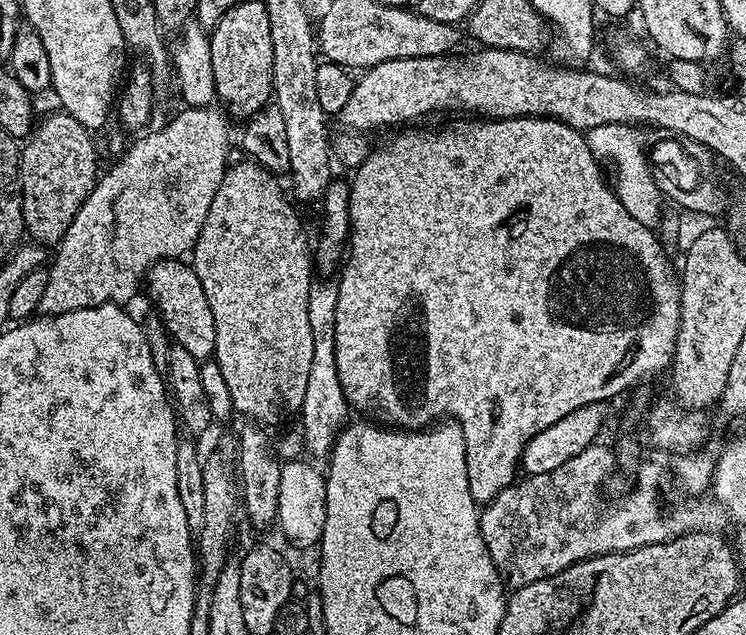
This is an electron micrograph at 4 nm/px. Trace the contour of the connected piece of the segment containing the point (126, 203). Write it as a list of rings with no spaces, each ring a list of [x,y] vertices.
[[[184,106],[181,109],[181,112],[165,128],[160,128],[157,132],[148,130],[143,134],[137,135],[133,139],[136,141],[132,145],[129,143],[119,155],[121,157],[120,161],[105,176],[103,173],[97,179],[96,185],[92,187],[92,192],[86,198],[86,202],[78,210],[78,214],[74,214],[74,222],[70,222],[70,230],[66,230],[66,234],[61,238],[54,255],[51,257],[50,267],[48,268],[48,285],[45,293],[42,294],[42,302],[40,303],[40,312],[43,315],[57,316],[58,314],[73,312],[74,310],[102,306],[103,304],[128,306],[128,303],[135,298],[140,284],[142,288],[142,281],[147,277],[148,270],[153,264],[156,264],[159,260],[184,258],[191,253],[193,246],[198,242],[198,234],[202,234],[202,226],[206,222],[206,214],[210,214],[210,202],[214,202],[214,194],[218,194],[218,186],[222,186],[222,178],[230,167],[230,159],[228,160],[228,120],[230,121],[230,116],[220,106],[205,108]]]

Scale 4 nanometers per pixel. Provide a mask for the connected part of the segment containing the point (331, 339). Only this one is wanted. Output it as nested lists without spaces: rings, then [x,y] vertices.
[[[318,280],[310,292],[310,330],[314,337],[314,357],[310,366],[309,381],[306,382],[305,397],[298,416],[304,424],[306,449],[309,453],[331,453],[340,429],[347,423],[350,405],[345,398],[344,387],[338,381],[336,362],[336,335],[334,322],[337,321],[337,288],[330,280]]]

